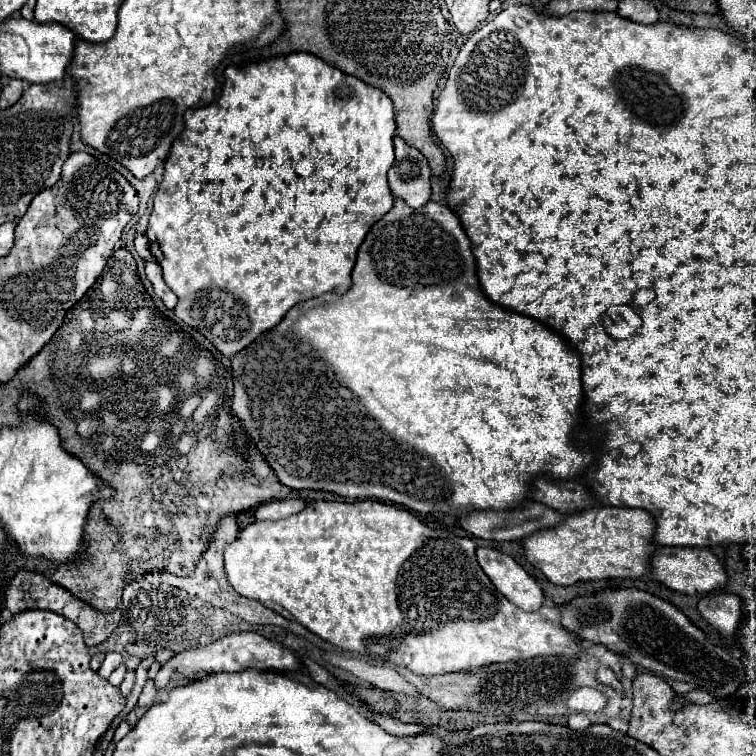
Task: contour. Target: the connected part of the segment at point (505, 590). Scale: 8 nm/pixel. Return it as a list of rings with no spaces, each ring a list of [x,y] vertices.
[[[488,547],[476,549],[476,555],[484,573],[508,601],[524,611],[540,609],[540,605],[544,603],[540,585],[522,567],[518,567],[518,563],[510,555]]]

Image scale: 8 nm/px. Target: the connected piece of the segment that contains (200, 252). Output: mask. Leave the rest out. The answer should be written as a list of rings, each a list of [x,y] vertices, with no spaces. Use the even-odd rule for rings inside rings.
[[[292,53],[288,57],[254,62],[240,68],[231,65],[224,71],[224,77],[226,83],[214,103],[184,113],[186,127],[180,135],[180,141],[172,143],[164,167],[164,179],[154,195],[154,211],[150,215],[146,233],[150,239],[150,251],[164,271],[166,285],[178,295],[178,305],[174,307],[176,317],[200,331],[222,355],[232,357],[240,349],[248,347],[260,333],[276,327],[296,303],[330,291],[342,295],[350,289],[350,273],[356,261],[358,247],[362,245],[370,227],[378,219],[382,219],[394,205],[386,173],[394,161],[392,139],[396,135],[396,121],[392,101],[386,93],[362,83],[352,75],[342,73],[340,69],[310,53]]]

